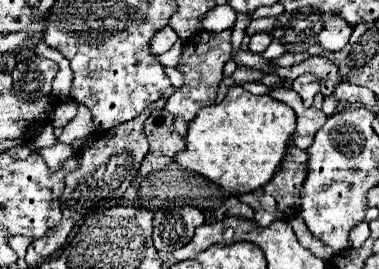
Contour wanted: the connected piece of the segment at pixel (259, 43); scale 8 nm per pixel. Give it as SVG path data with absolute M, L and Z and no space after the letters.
M260 32L260 34L254 34L254 36L250 38L248 50L250 50L252 54L262 54L262 52L268 48L268 44L270 44L270 34Z

